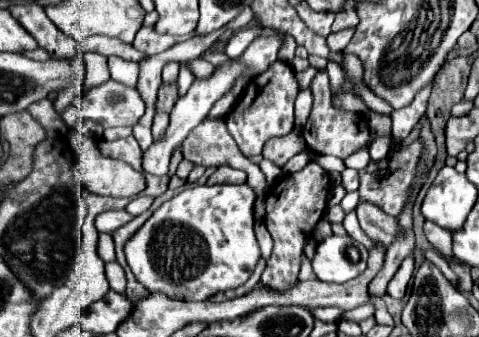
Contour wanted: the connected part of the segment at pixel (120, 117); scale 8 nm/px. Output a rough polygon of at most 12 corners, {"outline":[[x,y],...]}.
{"outline":[[116,80],[90,88],[80,112],[104,128],[144,114],[136,88]]}

